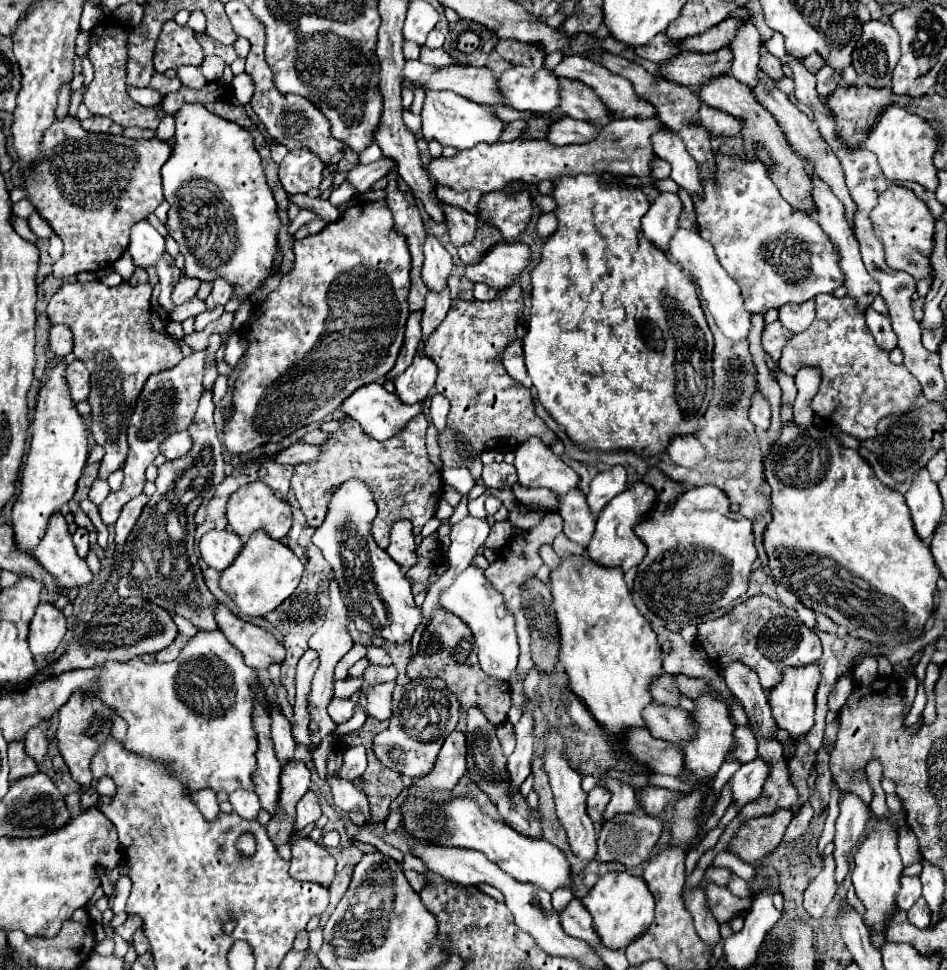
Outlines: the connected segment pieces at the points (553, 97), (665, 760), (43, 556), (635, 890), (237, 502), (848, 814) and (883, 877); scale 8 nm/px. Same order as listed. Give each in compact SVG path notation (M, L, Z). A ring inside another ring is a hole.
M511 66L501 76L501 88L505 88L505 104L517 110L531 110L531 112L551 112L559 106L559 78L547 68L525 68L525 66Z
M647 728L629 732L629 738L625 738L625 750L629 756L635 756L637 762L649 766L657 774L681 776L681 772L685 772L685 756L681 748L671 742L653 738Z
M55 512L49 518L49 526L41 542L35 546L33 556L41 562L41 566L53 576L63 588L85 586L91 582L91 570L83 558L77 556L77 550L71 540L69 524L61 512Z
M609 872L599 878L599 882L581 900L583 906L593 916L593 930L607 948L627 948L637 936L641 936L655 916L655 900L643 878L629 872Z
M251 482L251 484L239 488L229 498L229 502L227 502L227 520L229 520L229 528L241 540L247 540L257 530L265 530L273 540L281 540L291 528L291 506L285 500L279 500L267 484Z
M845 796L839 804L839 818L835 822L835 840L833 840L833 856L837 864L835 878L841 884L849 872L849 852L863 836L867 822L871 818L869 806L859 796Z
M877 820L873 832L867 836L867 840L861 844L861 848L855 854L855 870L853 870L853 886L855 886L857 898L865 906L863 922L871 934L887 932L887 926L897 906L897 892L901 888L901 882L899 882L901 870L903 870L903 864L897 850L897 832L889 822Z

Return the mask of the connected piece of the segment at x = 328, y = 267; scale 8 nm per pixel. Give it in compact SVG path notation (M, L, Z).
M385 200L363 202L363 204L357 204L357 206L351 206L337 222L327 224L319 234L303 238L303 240L295 240L293 252L295 252L293 272L281 276L279 288L267 296L267 300L251 314L251 318L243 326L243 334L247 336L249 350L243 356L241 372L239 372L235 388L233 388L231 404L233 404L235 410L233 410L233 416L227 420L227 430L225 430L225 436L223 436L225 446L233 456L249 454L249 450L259 448L259 446L269 444L269 442L281 442L291 432L295 432L303 426L309 426L313 422L321 422L327 414L331 414L345 400L345 396L351 396L357 388L361 388L369 382L381 380L393 368L393 364L397 360L397 352L401 350L401 344L403 344L405 322L407 322L407 316L409 316L407 294L409 294L409 286L411 286L411 282L409 282L411 254L409 254L405 236L395 230L395 222L393 222L391 210L389 210Z

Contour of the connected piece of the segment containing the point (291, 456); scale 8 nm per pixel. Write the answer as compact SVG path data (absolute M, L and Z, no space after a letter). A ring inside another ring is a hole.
M299 440L299 442L291 444L289 448L283 448L277 456L277 462L297 466L297 464L313 462L319 454L321 454L321 446L311 446L311 444L305 444L305 442Z

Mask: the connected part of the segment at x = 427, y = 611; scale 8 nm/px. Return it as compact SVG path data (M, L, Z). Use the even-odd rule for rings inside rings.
M467 516L465 520L461 520L459 524L453 526L451 530L451 546L447 552L447 570L439 576L439 580L435 584L429 586L427 590L427 598L423 602L423 624L415 630L413 638L411 638L411 658L417 654L417 646L421 640L421 632L425 628L425 624L431 620L431 614L435 612L435 608L439 606L439 596L445 588L449 588L453 584L453 580L471 564L473 556L481 550L485 538L489 534L489 524L485 518L473 518Z

